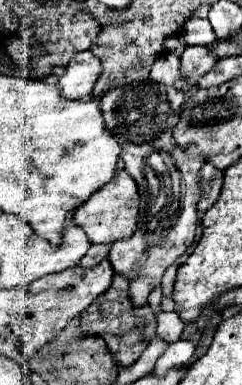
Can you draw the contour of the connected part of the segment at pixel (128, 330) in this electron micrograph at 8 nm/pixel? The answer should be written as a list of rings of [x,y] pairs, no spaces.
[[[115,274],[109,291],[105,291],[101,297],[97,297],[83,311],[83,317],[80,320],[83,333],[103,337],[107,343],[107,349],[111,351],[111,355],[115,355],[115,359],[119,359],[119,367],[123,367],[123,369],[131,367],[139,359],[139,355],[145,351],[145,347],[153,339],[155,325],[157,325],[149,305],[139,307],[139,309],[131,307],[127,289],[129,289],[129,281],[125,277]]]

